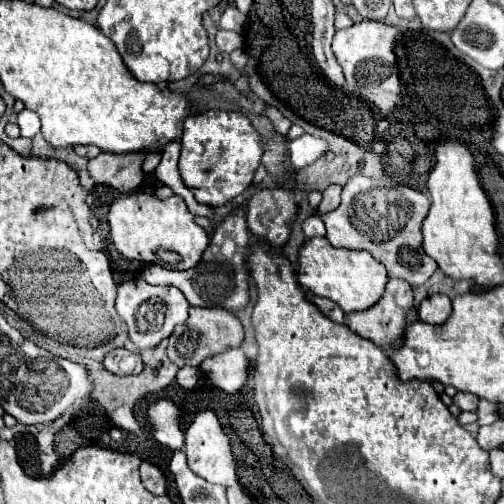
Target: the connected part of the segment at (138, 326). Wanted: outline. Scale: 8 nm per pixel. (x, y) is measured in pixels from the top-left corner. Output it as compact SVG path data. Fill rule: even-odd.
M143 279L125 281L119 285L117 301L115 301L117 313L129 327L129 337L139 349L151 349L159 345L161 339L169 337L175 329L175 325L187 321L189 301L185 295L171 285L149 285Z

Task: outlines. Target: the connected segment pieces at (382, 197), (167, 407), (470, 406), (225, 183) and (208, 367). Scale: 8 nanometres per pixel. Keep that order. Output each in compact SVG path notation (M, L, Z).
M355 175L341 193L341 205L327 214L319 214L327 227L327 239L333 247L351 251L369 251L373 259L387 267L387 275L403 279L409 285L423 285L437 269L435 261L421 249L421 223L427 217L431 199L411 187L387 185L387 181Z
M161 399L149 407L149 419L153 423L155 439L171 451L183 449L183 433L179 429L179 409L175 403Z
M457 393L457 395L453 397L453 403L455 403L461 411L477 411L479 399L477 399L475 395L471 395L471 393Z
M205 111L185 119L183 139L181 139L181 157L179 157L179 171L187 189L193 191L199 203L209 203L213 207L221 207L241 195L253 181L253 173L261 163L261 137L253 129L251 121L237 113L237 111Z
M237 347L237 349L223 351L219 355L205 359L201 365L201 371L219 389L223 389L227 393L237 393L247 383L249 363L251 361L243 353L243 349Z

